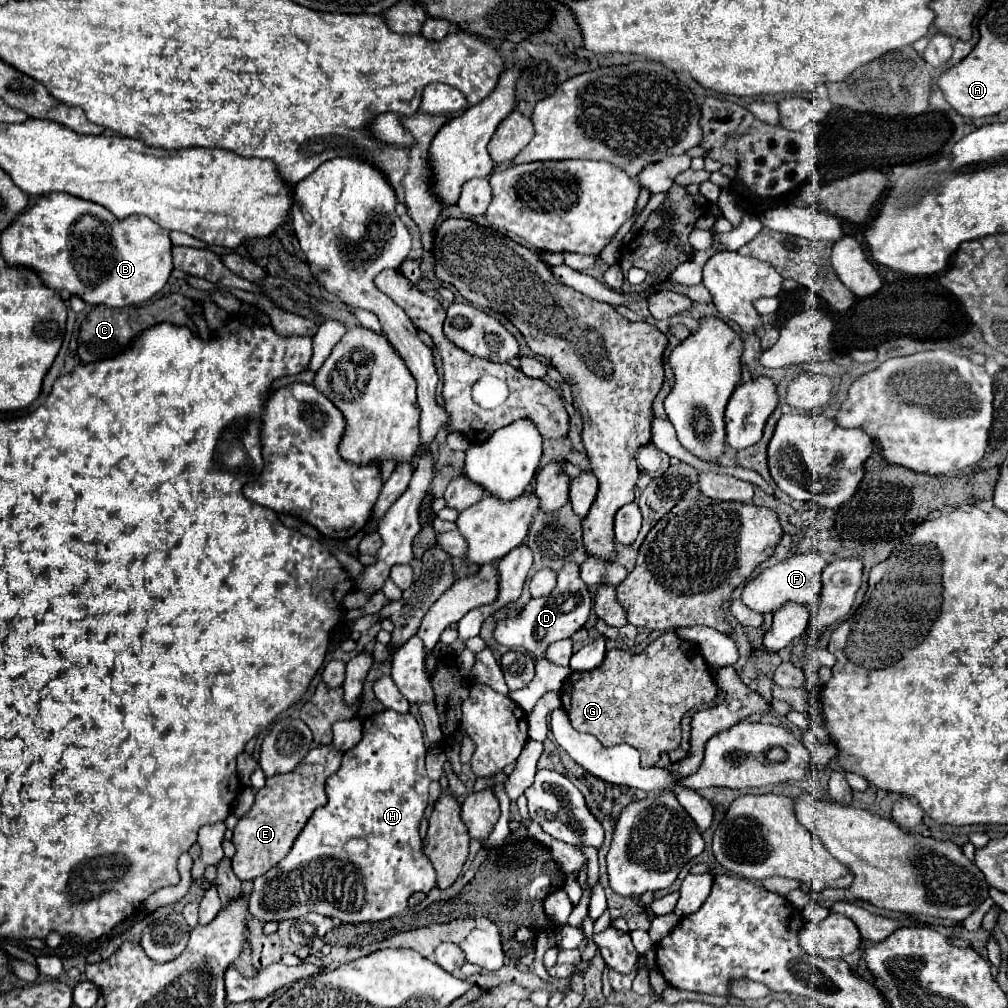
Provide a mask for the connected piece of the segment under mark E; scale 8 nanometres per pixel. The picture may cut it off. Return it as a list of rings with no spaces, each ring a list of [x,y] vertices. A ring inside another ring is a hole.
[[[316,746],[292,772],[266,778],[266,786],[256,792],[252,810],[238,820],[232,834],[232,842],[236,846],[232,870],[242,882],[252,882],[256,876],[274,868],[290,852],[312,812],[326,804],[324,784],[326,778],[340,768],[342,756],[344,754],[334,746]]]

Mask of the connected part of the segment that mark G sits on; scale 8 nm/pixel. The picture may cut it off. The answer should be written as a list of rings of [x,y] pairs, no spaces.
[[[674,630],[662,634],[658,640],[650,642],[640,654],[610,650],[604,662],[590,672],[572,672],[562,686],[562,706],[568,712],[570,724],[578,732],[588,732],[596,736],[604,746],[615,746],[626,742],[640,752],[640,764],[654,766],[662,752],[676,750],[680,746],[680,720],[682,716],[700,704],[710,704],[718,694],[718,686],[710,672],[708,662],[700,656],[698,644],[682,640]]]

